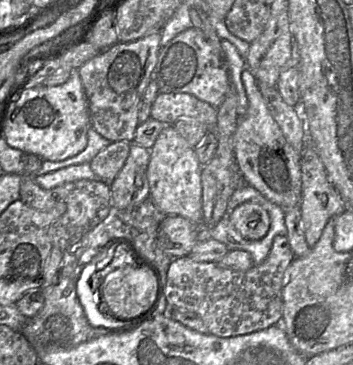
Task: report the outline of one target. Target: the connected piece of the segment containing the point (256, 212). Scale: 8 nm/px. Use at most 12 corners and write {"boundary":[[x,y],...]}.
{"boundary":[[245,202],[230,213],[234,228],[248,240],[268,232],[270,216]]}

